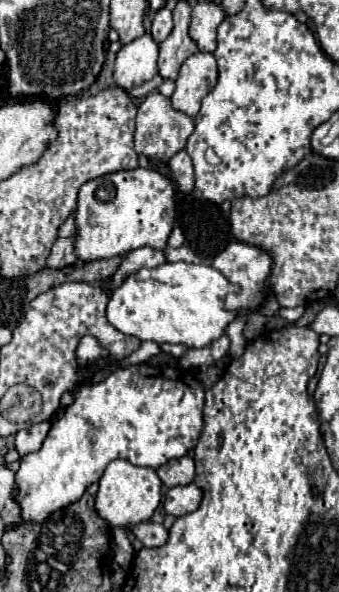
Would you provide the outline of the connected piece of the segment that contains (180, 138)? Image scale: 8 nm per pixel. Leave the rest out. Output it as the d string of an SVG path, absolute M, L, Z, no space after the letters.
M151 92L141 104L137 112L137 130L135 130L135 152L145 154L147 158L157 158L167 162L173 154L185 148L187 138L195 130L195 122L191 116L175 110L171 106L171 100L161 96L159 92Z

